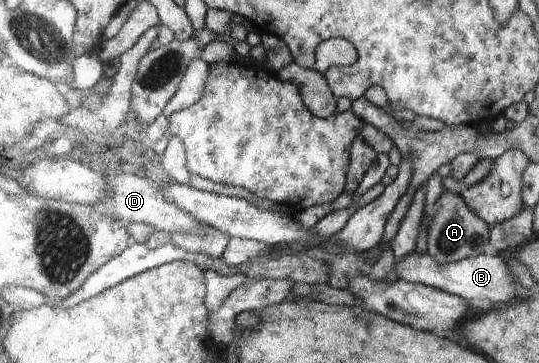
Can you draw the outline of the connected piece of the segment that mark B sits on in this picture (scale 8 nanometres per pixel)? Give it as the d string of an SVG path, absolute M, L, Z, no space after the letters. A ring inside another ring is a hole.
M413 252L403 261L396 262L395 269L401 280L431 286L447 293L453 293L464 300L487 299L495 303L519 303L513 291L513 277L507 271L507 263L499 255L481 254L458 262L443 264L436 262L429 253Z

